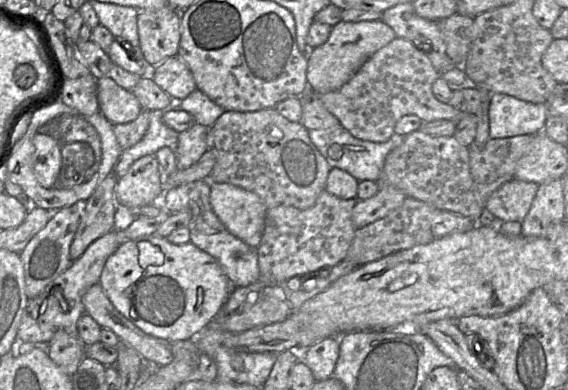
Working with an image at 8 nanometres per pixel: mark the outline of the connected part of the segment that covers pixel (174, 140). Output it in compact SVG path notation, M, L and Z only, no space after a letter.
M164 110L149 112L149 127L143 138L130 148L122 150L114 168L117 177L123 176L137 159L155 153L162 147L169 147L177 154L178 132L163 122Z

